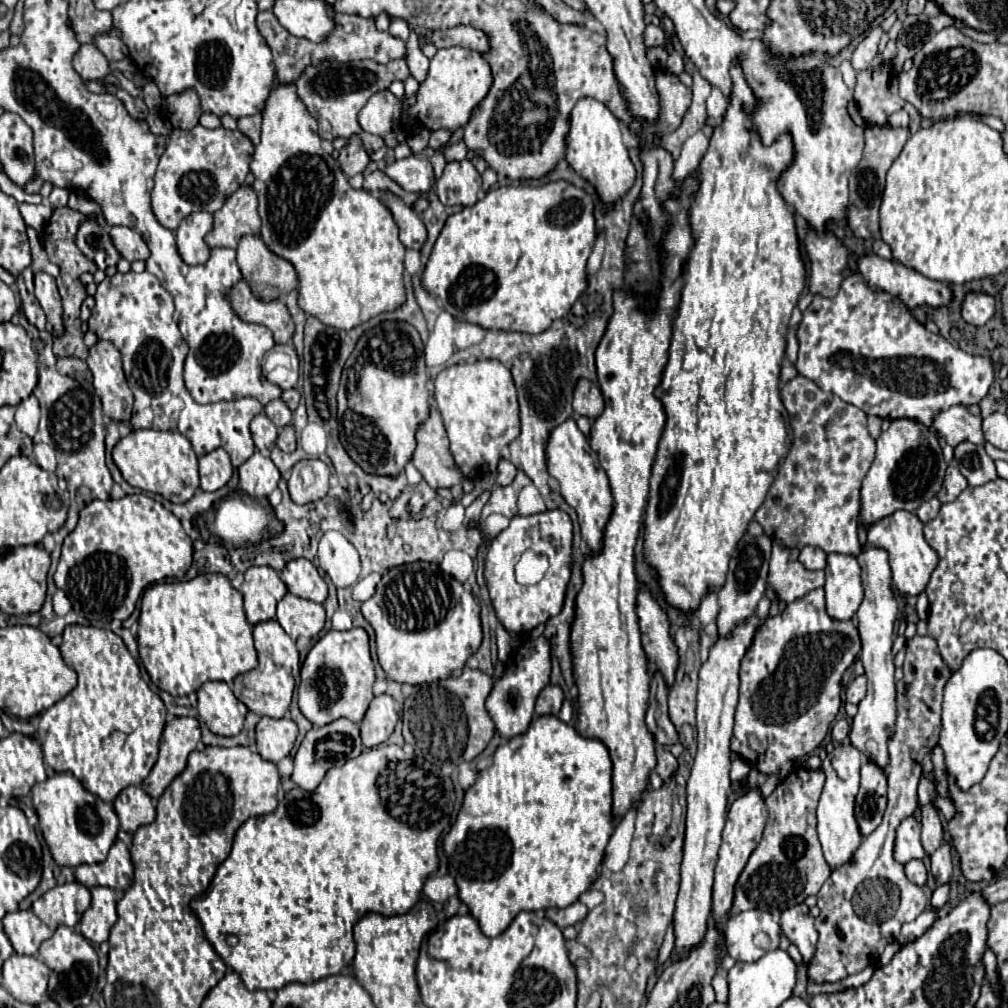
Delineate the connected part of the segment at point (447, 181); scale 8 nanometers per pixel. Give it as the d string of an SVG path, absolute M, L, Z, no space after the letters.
M469 159L445 165L437 181L437 195L443 205L475 205L481 187L481 175Z

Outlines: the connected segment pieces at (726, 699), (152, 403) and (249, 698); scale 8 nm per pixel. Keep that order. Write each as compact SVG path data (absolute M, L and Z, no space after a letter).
M753 615L749 625L737 629L733 641L721 641L711 647L709 659L699 671L699 693L697 693L697 731L699 731L699 749L695 763L691 767L691 777L687 781L687 831L683 843L683 863L681 863L681 889L675 909L675 951L677 959L703 941L707 921L711 917L711 887L713 887L713 869L717 863L717 851L721 845L721 831L725 825L727 813L727 789L729 781L729 739L733 733L733 713L739 693L739 665L747 653L759 621Z
M147 271L115 273L113 277L105 277L97 285L95 307L89 317L89 331L93 331L99 339L113 341L123 355L127 385L135 397L131 411L133 429L179 431L191 441L197 457L223 447L235 467L253 455L255 445L249 433L249 423L263 411L263 405L253 397L209 405L199 405L193 401L183 383L183 361L189 347L173 321L173 297L163 289L157 277Z
M263 621L253 627L253 637L255 637L255 649L259 653L259 665L247 673L241 673L235 677L233 693L235 697L245 703L245 707L259 717L283 717L289 709L293 687L295 687L295 677L293 669L299 667L299 651L295 647L295 641L283 631L283 627L275 621Z

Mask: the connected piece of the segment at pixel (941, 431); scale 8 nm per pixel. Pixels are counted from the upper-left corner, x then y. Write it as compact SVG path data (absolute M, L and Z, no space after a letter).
M953 405L945 411L939 411L933 419L933 429L937 435L955 447L963 439L973 441L975 445L983 443L983 431L981 431L981 417L975 417L967 411L963 405Z

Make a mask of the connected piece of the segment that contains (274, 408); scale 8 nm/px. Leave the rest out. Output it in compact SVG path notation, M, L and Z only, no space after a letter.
M273 399L265 405L265 415L277 425L277 427L285 427L291 421L291 411L289 407L281 401L281 399Z

